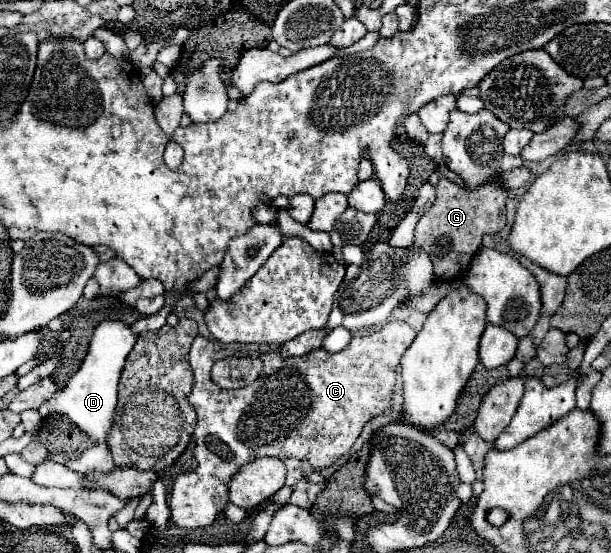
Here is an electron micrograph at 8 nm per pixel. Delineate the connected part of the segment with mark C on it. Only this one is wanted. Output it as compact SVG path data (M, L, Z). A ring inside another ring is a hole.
M389 322L381 330L353 336L341 352L317 348L299 358L281 358L279 350L233 352L197 336L189 352L189 364L195 374L195 386L189 396L197 412L195 456L201 478L217 494L209 496L209 504L193 504L193 528L209 526L217 518L229 502L229 478L239 466L259 456L307 460L315 470L321 470L349 454L363 426L391 406L395 370L413 338L415 330L409 324ZM227 356L257 356L263 360L263 374L247 388L223 390L209 374L211 366Z

